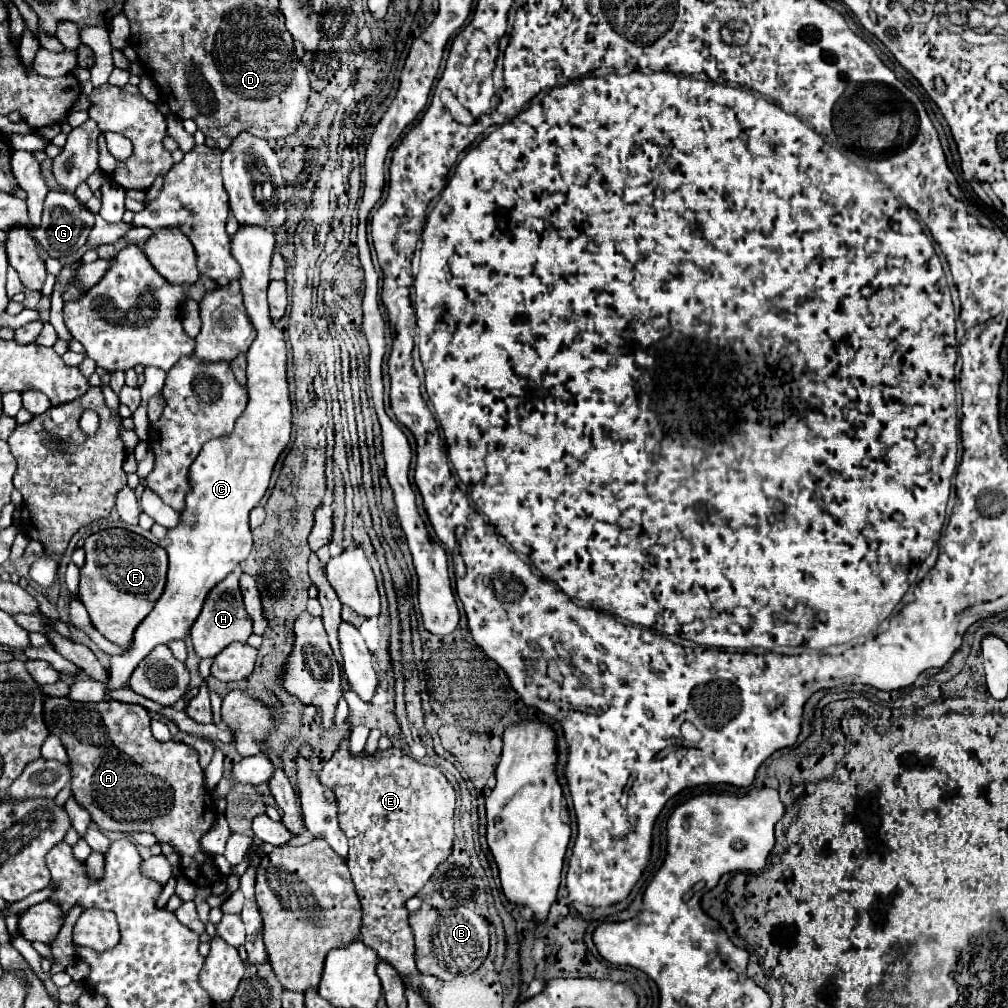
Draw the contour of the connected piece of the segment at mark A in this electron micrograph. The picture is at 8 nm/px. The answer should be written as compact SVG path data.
M45 696L43 698L43 720L49 728L49 734L57 736L67 754L69 754L69 768L71 768L71 792L73 792L73 798L77 800L79 806L83 806L89 814L91 814L91 820L101 828L101 830L111 830L111 832L127 832L127 834L135 834L135 832L151 832L157 840L161 842L169 842L171 846L175 846L175 850L179 852L181 856L181 868L183 868L183 874L189 882L193 884L199 884L199 886L211 886L217 878L219 878L219 872L215 868L215 862L209 854L205 854L201 848L199 848L199 840L201 836L211 828L211 824L215 822L217 818L217 810L215 810L215 804L213 804L213 798L211 794L201 788L203 786L203 770L199 766L199 760L197 760L197 752L195 748L183 744L183 742L159 742L153 738L151 734L151 728L149 728L149 714L143 706L139 704L123 704L123 702L117 702L117 700L107 700L107 702L99 702L99 704L81 704L81 702L73 702L69 698L53 698L53 696Z

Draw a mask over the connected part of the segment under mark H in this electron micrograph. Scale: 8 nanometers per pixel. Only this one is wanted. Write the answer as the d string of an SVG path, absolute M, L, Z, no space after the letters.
M237 568L231 576L227 576L227 580L221 580L211 590L199 618L195 620L195 624L191 628L193 650L199 658L213 658L229 644L247 642L247 638L251 636L251 618L243 608L243 598L241 598L241 590L239 590L239 576L241 576L241 570Z

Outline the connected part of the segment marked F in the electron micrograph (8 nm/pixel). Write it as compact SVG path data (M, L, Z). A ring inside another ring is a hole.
M107 528L91 534L85 544L85 564L79 568L79 598L85 604L93 626L113 644L127 648L137 624L153 610L167 576L167 552L151 540L123 530Z

